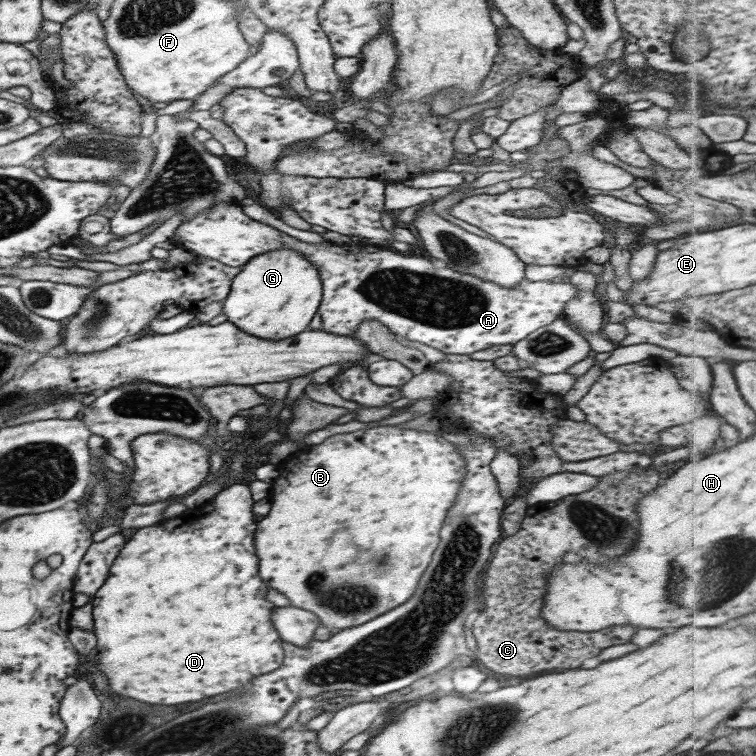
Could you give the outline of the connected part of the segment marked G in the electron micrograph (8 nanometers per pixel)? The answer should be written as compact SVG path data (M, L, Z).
M279 248L251 257L239 269L222 302L227 321L243 332L269 340L287 338L307 328L322 297L318 270L309 260L299 252Z

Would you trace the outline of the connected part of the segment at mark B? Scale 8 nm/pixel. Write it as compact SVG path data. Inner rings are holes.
M384 425L331 435L307 452L280 462L276 468L279 476L273 480L271 510L253 532L259 578L265 586L285 594L291 606L309 610L329 629L359 626L403 604L429 564L445 512L461 488L465 463L456 445L445 441L440 432Z

